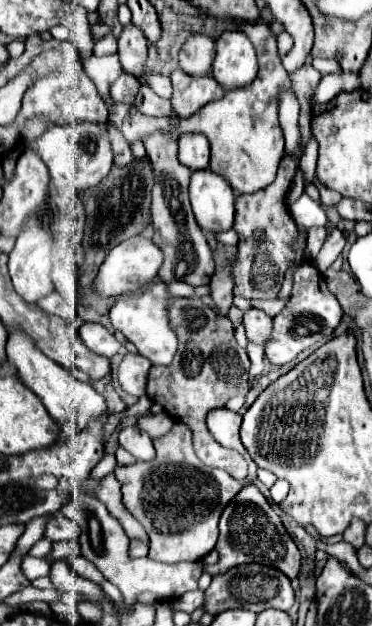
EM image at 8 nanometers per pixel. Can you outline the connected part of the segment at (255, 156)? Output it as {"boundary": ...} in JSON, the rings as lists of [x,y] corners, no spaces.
{"boundary":[[[237,23],[235,27],[251,39],[257,59],[259,59],[259,75],[257,79],[241,89],[227,91],[223,99],[213,101],[205,105],[197,115],[191,115],[189,119],[157,119],[147,117],[139,113],[133,105],[125,103],[113,103],[109,121],[119,127],[129,143],[143,139],[143,135],[151,131],[177,131],[180,135],[184,133],[203,133],[211,143],[211,165],[209,169],[217,175],[223,175],[235,193],[255,193],[259,187],[265,187],[273,183],[281,151],[285,151],[283,143],[283,131],[277,121],[277,93],[281,89],[289,89],[289,75],[281,65],[279,53],[277,53],[277,41],[269,27],[269,23]]]}

